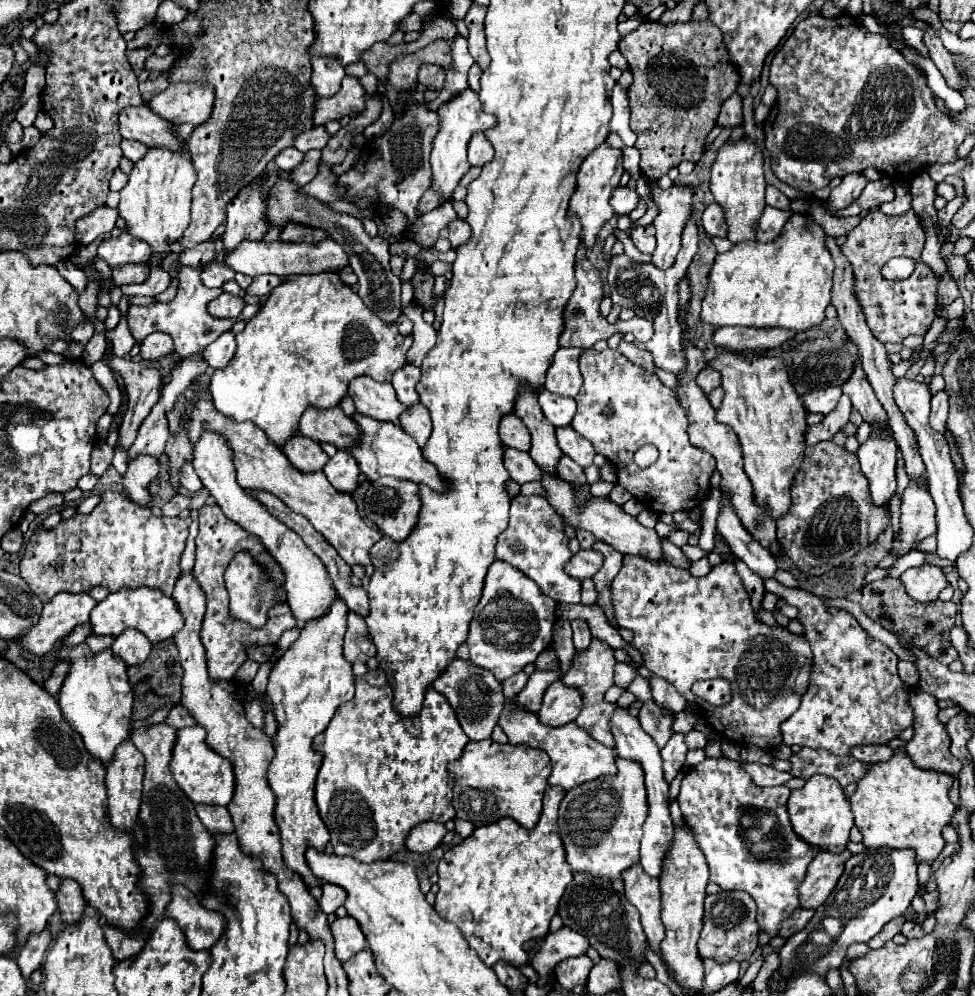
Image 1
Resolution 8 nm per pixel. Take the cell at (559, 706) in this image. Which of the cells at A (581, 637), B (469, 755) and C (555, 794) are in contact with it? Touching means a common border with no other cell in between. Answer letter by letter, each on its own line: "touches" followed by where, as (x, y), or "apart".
A: apart
B: apart
C: apart

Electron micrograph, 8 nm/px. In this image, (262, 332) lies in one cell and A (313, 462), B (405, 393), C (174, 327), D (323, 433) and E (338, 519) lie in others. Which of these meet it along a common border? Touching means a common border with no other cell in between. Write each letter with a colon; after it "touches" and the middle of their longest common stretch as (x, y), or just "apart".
A: touches (287, 439)
B: touches (396, 370)
C: touches (256, 311)
D: touches (312, 406)
E: touches (242, 421)

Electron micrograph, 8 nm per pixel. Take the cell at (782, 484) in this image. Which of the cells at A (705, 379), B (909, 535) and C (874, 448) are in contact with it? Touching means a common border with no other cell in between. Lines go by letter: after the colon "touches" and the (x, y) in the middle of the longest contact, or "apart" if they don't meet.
A: touches (718, 372)
B: apart
C: apart

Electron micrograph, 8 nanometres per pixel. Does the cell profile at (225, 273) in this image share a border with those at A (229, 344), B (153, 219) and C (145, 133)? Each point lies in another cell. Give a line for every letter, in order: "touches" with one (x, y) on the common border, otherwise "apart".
A: apart
B: apart
C: apart

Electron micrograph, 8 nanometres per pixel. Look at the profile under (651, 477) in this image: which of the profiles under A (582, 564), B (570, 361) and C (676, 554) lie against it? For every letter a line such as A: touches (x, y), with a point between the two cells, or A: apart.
A: apart
B: touches (581, 374)
C: apart

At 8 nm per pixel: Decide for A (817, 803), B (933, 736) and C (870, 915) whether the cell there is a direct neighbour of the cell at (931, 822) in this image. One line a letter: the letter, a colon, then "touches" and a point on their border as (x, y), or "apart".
A: touches (851, 811)
B: touches (927, 768)
C: touches (896, 848)

